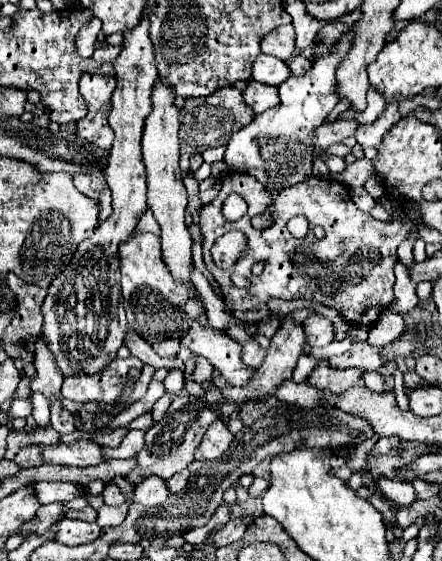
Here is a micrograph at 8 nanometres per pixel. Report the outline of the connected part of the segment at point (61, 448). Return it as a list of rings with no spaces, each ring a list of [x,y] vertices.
[[[80,439],[74,443],[60,443],[60,445],[46,445],[42,447],[42,455],[44,455],[44,461],[52,465],[90,467],[106,461],[100,445],[88,439]]]

